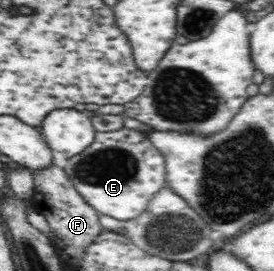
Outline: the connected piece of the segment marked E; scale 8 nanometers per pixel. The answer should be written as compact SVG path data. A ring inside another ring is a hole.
M133 128L96 132L93 144L67 161L65 173L85 201L101 214L122 221L133 220L147 211L149 201L166 185L165 157L153 150L146 132Z

